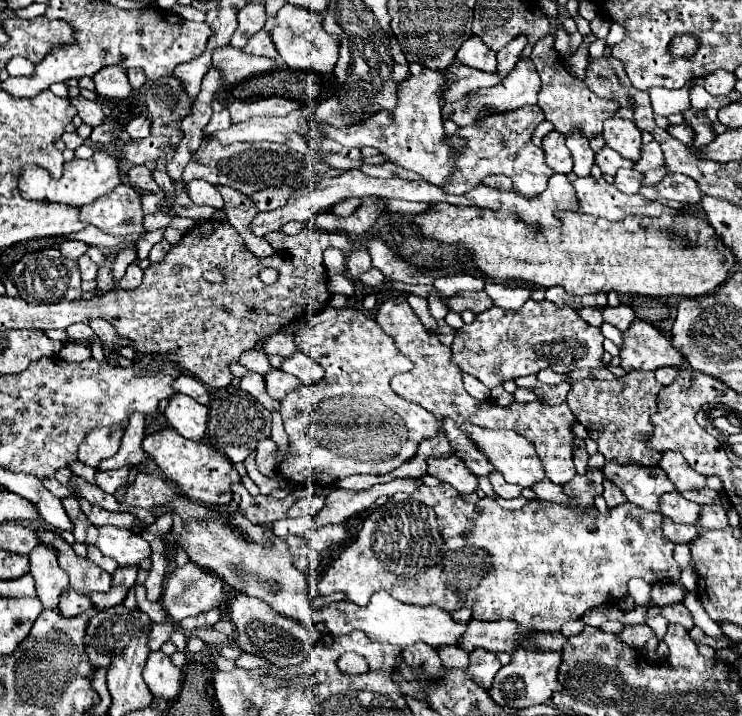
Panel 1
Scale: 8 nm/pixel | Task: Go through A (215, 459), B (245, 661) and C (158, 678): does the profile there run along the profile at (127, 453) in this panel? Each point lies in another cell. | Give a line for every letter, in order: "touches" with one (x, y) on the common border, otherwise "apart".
A: touches (143, 448)
B: apart
C: apart

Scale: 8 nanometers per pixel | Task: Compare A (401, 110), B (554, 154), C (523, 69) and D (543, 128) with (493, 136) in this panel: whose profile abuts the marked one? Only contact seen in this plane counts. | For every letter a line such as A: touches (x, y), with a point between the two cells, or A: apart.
A: touches (454, 171)
B: touches (546, 161)
C: touches (510, 111)
D: touches (532, 135)

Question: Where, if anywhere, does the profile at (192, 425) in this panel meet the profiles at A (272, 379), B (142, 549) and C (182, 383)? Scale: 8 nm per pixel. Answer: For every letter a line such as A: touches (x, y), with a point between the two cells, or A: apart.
A: apart
B: apart
C: touches (191, 397)

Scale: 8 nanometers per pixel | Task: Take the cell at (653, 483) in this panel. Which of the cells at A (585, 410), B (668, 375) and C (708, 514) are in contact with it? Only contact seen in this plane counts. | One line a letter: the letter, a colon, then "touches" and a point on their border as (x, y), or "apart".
A: touches (631, 462)
B: apart
C: apart

